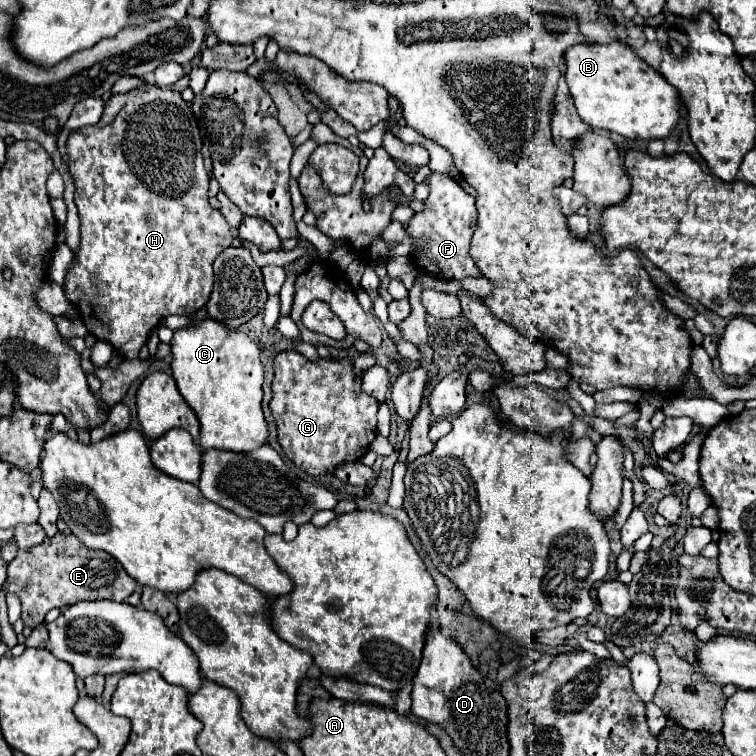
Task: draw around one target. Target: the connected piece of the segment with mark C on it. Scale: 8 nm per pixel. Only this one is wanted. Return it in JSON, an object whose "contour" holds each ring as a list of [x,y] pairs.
{"contour":[[[203,320],[195,326],[175,330],[171,340],[171,370],[177,382],[177,388],[191,410],[197,414],[201,422],[201,436],[199,446],[203,450],[229,450],[229,452],[251,452],[263,446],[269,438],[267,422],[261,410],[261,384],[263,384],[263,366],[259,360],[259,346],[245,333],[236,330],[227,330],[221,322]]]}

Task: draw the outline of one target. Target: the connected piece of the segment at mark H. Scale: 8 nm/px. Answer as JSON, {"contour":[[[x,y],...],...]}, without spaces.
{"contour":[[[145,84],[137,90],[131,90],[127,94],[117,94],[111,96],[109,102],[105,104],[103,116],[95,126],[83,126],[77,130],[69,132],[67,138],[67,156],[69,156],[69,172],[73,174],[75,180],[75,204],[79,210],[79,220],[81,220],[81,242],[79,248],[75,250],[73,262],[65,274],[65,296],[67,300],[79,310],[81,322],[87,326],[89,334],[93,334],[97,340],[109,342],[117,354],[125,360],[133,360],[139,356],[141,346],[147,342],[151,332],[159,328],[157,324],[165,320],[169,314],[191,314],[203,308],[211,296],[213,290],[213,270],[211,264],[213,260],[223,252],[223,248],[231,246],[233,236],[231,236],[231,226],[227,224],[225,216],[211,208],[209,204],[209,174],[203,166],[203,154],[201,154],[201,136],[197,128],[197,120],[191,112],[191,106],[181,98],[179,92],[173,92],[169,88],[159,88],[153,84]]]}

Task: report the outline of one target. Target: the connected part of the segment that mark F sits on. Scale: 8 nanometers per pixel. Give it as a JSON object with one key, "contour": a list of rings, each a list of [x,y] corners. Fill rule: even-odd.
{"contour":[[[431,172],[425,182],[429,184],[429,198],[425,200],[425,208],[413,214],[407,224],[403,224],[405,232],[417,240],[423,240],[425,246],[421,250],[417,248],[409,258],[415,262],[419,272],[435,274],[447,280],[463,280],[467,276],[479,278],[481,272],[469,256],[469,244],[477,220],[475,198],[445,174]]]}

